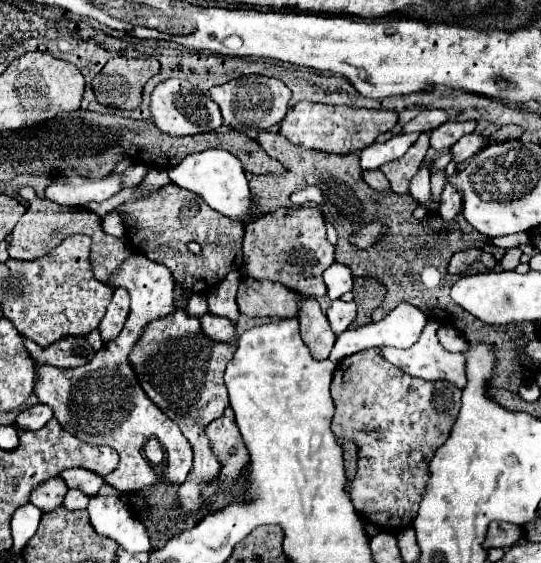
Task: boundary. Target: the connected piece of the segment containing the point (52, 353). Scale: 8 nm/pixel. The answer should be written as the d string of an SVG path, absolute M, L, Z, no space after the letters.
M23 337L23 345L35 361L63 369L85 365L95 355L93 347L87 343L85 337L67 337L51 347L39 347L35 341Z

